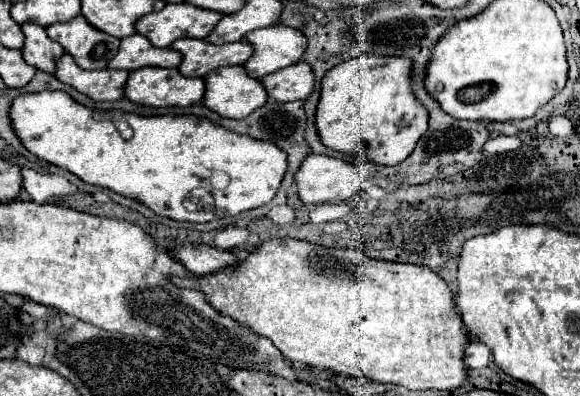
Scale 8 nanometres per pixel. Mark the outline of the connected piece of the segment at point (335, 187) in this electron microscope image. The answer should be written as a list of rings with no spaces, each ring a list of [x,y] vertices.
[[[311,153],[303,161],[299,171],[295,173],[295,183],[299,187],[299,199],[305,205],[347,201],[361,189],[361,183],[371,177],[371,169],[373,169],[371,161],[365,161],[361,165],[353,165],[353,163],[345,163],[345,161],[329,157],[329,155],[315,155],[315,153]]]

